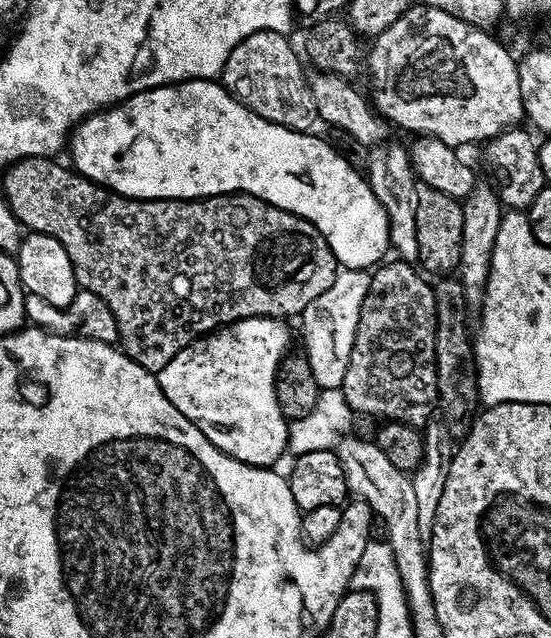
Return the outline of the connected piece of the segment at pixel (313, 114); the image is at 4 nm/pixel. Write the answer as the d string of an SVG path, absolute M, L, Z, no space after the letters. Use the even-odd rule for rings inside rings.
M256 32L243 38L231 50L231 58L227 58L219 80L239 103L255 114L284 128L308 132L313 123L318 123L317 107L315 98L311 98L306 69L301 69L302 57L299 52L297 57L289 39L284 32Z

